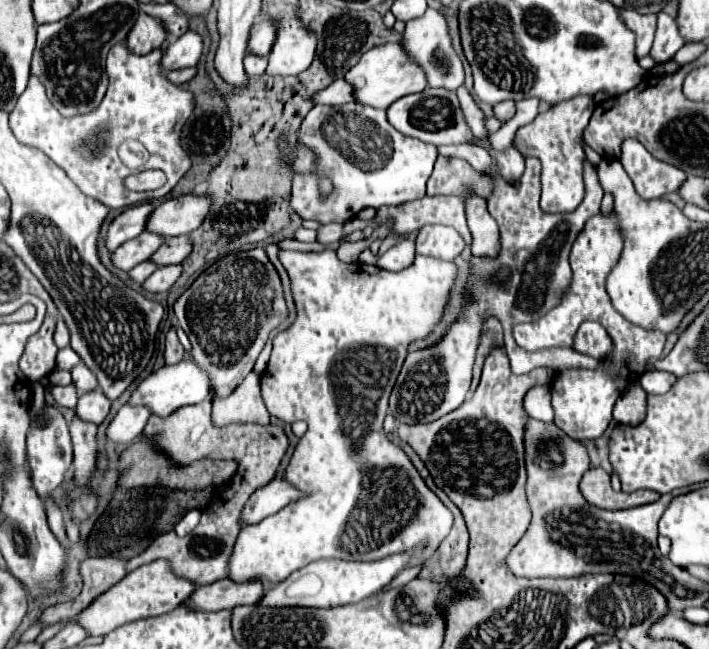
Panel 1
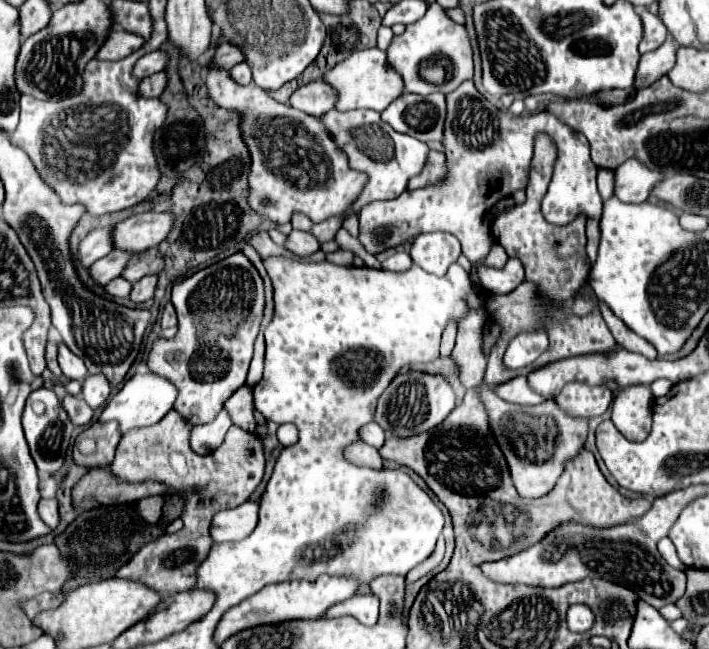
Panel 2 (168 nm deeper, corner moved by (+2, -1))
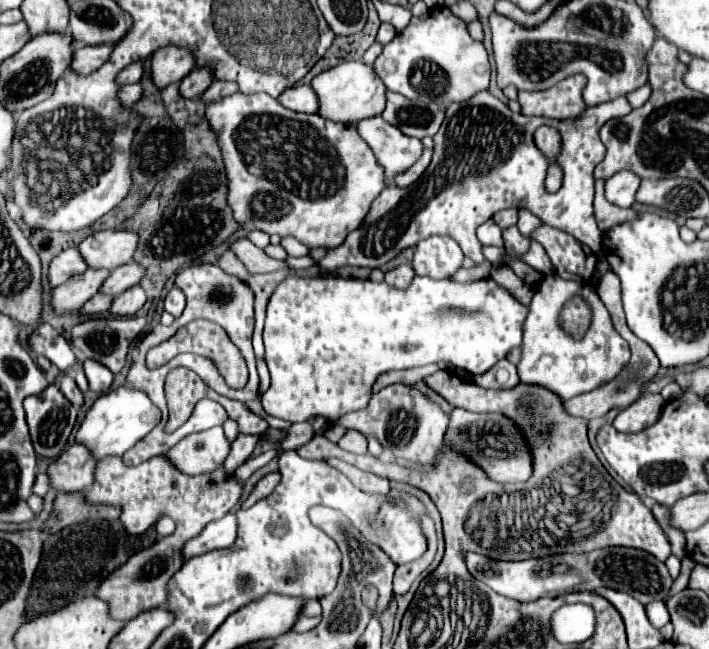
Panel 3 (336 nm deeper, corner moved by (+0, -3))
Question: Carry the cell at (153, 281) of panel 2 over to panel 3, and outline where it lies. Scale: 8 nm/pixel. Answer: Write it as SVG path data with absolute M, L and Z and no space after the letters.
M134 285L132 289L126 289L126 293L120 293L114 297L110 305L110 313L120 317L132 317L142 309L144 303L146 303L144 289L140 285Z

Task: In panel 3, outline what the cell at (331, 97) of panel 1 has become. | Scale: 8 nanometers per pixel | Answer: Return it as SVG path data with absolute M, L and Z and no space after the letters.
M298 85L292 89L286 89L278 97L280 105L286 105L290 111L300 111L300 113L316 113L318 111L318 99L314 97L314 91L310 85Z

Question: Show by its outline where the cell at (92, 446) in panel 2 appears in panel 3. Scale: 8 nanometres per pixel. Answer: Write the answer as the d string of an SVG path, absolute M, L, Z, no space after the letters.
M70 445L46 469L50 489L60 493L82 493L94 481L96 461L82 445Z

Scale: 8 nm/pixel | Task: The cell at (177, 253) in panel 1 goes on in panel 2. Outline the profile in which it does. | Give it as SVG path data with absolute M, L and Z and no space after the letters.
M148 249L142 253L136 253L130 263L126 265L122 277L126 277L128 281L136 283L138 279L146 277L146 275L156 275L164 269L164 255L160 255L158 249Z

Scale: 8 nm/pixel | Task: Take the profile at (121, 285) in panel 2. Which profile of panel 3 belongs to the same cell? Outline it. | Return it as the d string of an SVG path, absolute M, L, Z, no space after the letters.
M94 295L90 301L86 301L86 305L82 305L80 313L82 313L82 315L102 313L102 311L106 311L106 309L110 307L112 299L114 299L114 297L110 297L110 295Z

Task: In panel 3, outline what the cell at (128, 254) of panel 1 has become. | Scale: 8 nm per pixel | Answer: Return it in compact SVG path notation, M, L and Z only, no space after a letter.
M86 269L82 275L74 275L70 277L70 281L58 285L52 291L52 309L60 315L68 313L68 311L76 311L80 309L90 297L94 297L102 285L102 281L108 277L110 271L106 269Z

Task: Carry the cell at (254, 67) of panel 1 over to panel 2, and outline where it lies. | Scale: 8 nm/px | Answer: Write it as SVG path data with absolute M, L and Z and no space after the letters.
M244 61L244 63L238 63L236 67L232 67L230 75L232 75L232 79L238 81L240 85L248 85L248 83L252 83L252 67L248 67L246 61Z

